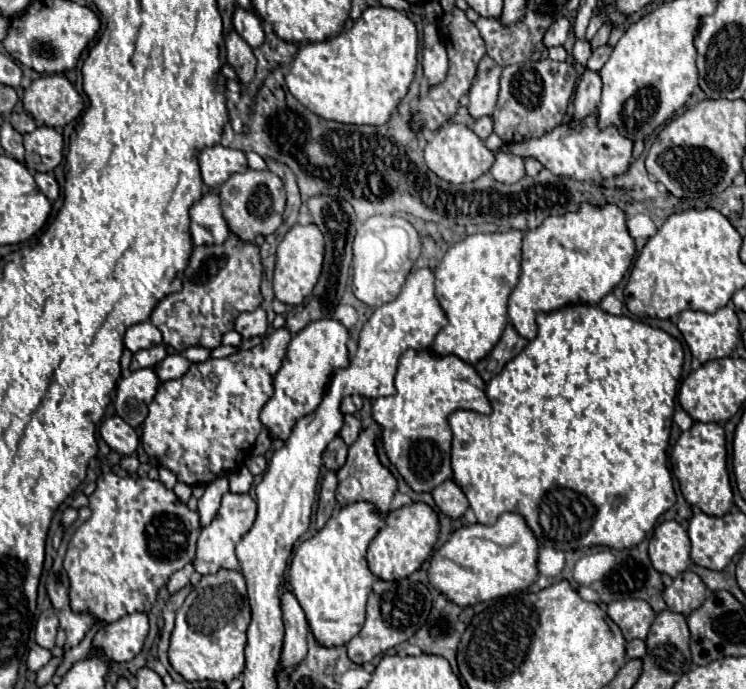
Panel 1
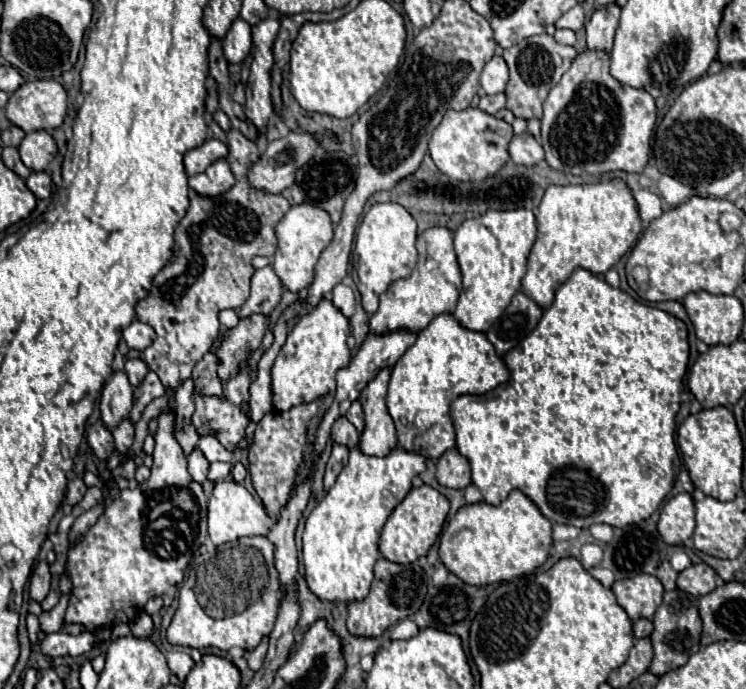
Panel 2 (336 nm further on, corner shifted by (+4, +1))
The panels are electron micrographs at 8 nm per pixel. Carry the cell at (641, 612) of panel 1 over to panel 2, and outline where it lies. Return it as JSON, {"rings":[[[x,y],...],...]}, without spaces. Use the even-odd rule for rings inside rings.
{"rings":[[[646,573],[616,581],[612,585],[612,591],[616,593],[620,607],[624,607],[630,619],[652,619],[664,595],[664,587],[658,577],[650,577]]]}

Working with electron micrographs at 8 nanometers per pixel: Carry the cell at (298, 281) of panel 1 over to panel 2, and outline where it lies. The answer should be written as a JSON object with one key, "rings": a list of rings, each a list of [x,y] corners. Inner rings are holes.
{"rings":[[[310,203],[292,205],[290,211],[276,225],[276,237],[278,237],[278,249],[274,255],[274,271],[292,293],[298,293],[310,283],[310,277],[314,277],[314,265],[320,253],[332,241],[330,215],[324,209],[318,209],[316,205]]]}

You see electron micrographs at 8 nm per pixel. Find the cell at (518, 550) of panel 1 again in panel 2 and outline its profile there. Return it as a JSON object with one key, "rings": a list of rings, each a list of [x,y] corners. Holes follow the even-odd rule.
{"rings":[[[514,489],[500,505],[480,501],[460,507],[442,531],[440,559],[450,573],[458,575],[468,585],[490,585],[534,573],[548,559],[550,547],[552,523],[530,497]]]}

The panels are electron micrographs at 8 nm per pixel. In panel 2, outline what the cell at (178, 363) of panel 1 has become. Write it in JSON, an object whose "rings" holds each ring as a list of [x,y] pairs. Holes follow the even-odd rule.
{"rings":[[[148,371],[146,379],[134,389],[134,407],[130,411],[130,421],[134,421],[134,425],[138,423],[138,419],[142,417],[142,411],[146,409],[146,405],[154,399],[164,395],[164,385],[160,383],[158,375],[154,371]]]}

